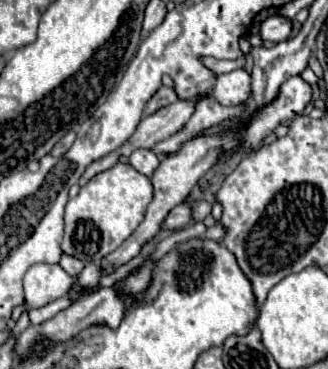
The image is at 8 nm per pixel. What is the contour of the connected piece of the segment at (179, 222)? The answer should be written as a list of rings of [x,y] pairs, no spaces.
[[[181,203],[177,205],[165,219],[163,227],[165,229],[183,229],[187,223],[191,223],[193,217],[191,217],[191,207],[187,203]]]

